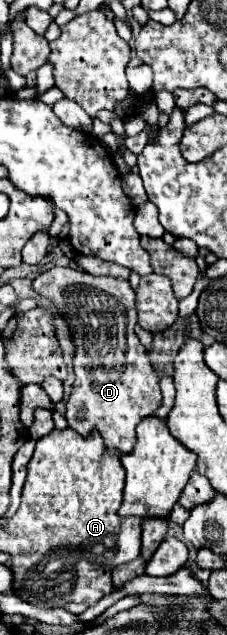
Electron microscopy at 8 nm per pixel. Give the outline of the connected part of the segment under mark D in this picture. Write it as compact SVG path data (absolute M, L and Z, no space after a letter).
M63 268L61 286L57 286L55 280L57 276L49 272L49 292L45 294L57 306L61 316L67 320L71 340L75 344L75 354L73 354L75 382L71 388L71 394L67 400L67 412L65 412L69 428L79 432L81 436L87 436L89 430L97 430L103 436L107 448L117 448L123 454L127 454L135 446L135 426L145 416L153 416L161 404L159 374L153 370L145 346L135 336L135 326L137 326L135 292L125 280L95 278L91 274L85 274L73 268Z

